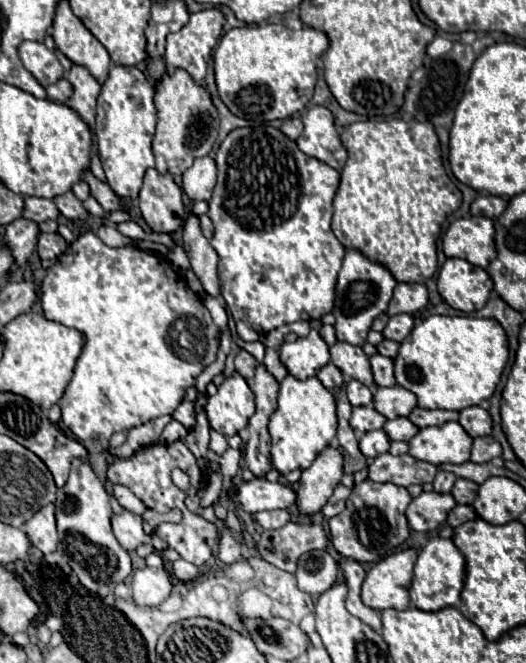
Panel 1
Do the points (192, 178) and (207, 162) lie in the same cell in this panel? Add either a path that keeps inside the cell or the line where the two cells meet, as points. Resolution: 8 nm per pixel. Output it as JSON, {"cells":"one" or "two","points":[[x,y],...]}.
{"cells":"one","points":[[195,173]]}

